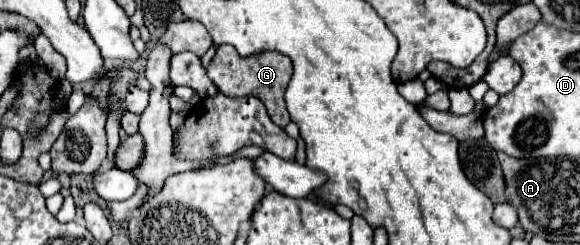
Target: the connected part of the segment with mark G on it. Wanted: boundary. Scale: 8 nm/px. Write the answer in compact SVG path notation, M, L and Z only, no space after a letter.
M219 45L213 59L209 61L209 67L207 67L209 79L217 85L217 89L223 95L227 95L227 97L253 95L253 97L261 99L261 103L269 111L269 117L279 127L287 127L289 121L291 121L287 107L285 107L285 99L283 99L285 89L287 89L289 79L291 79L291 71L293 71L291 59L277 53L277 51L265 51L265 53L251 55L251 57L239 57L235 47L231 47L231 45Z

